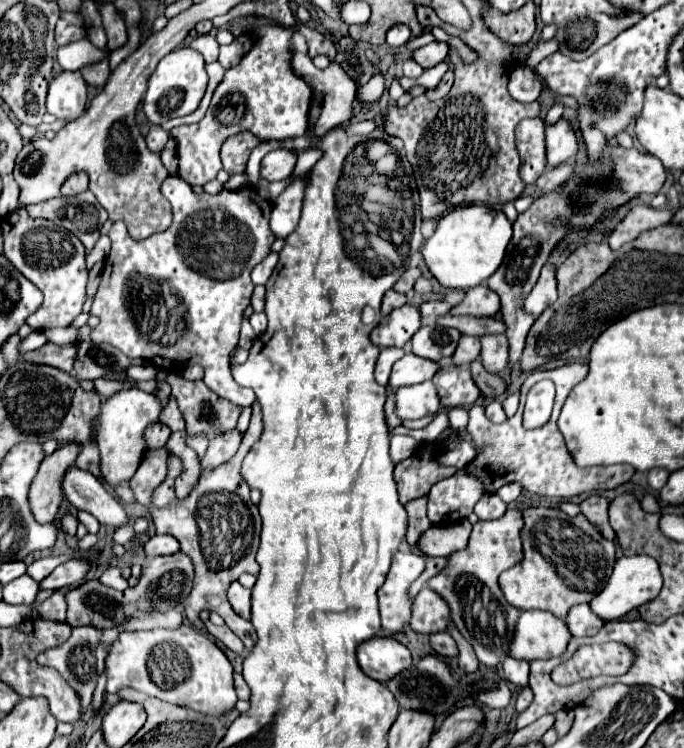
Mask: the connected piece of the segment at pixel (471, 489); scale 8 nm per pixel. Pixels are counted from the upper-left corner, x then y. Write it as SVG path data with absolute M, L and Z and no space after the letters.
M459 469L453 477L435 483L429 491L429 521L437 523L455 523L473 513L475 503L485 493L483 483L469 475L467 469Z

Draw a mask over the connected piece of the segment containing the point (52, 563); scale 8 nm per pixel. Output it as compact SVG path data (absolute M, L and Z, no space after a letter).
M59 555L59 557L43 557L43 559L37 559L33 561L29 567L27 567L27 575L31 575L35 581L41 581L45 579L59 563L63 561L69 561L71 557L69 555Z

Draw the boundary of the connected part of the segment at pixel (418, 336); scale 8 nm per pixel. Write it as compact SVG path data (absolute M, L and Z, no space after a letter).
M421 327L413 335L413 353L431 361L441 361L453 355L461 333L457 329L443 329L443 327Z

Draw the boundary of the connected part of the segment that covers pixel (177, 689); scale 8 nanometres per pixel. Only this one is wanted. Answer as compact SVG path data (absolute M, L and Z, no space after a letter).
M181 625L177 631L125 631L111 645L105 665L107 693L131 687L203 715L223 715L225 711L233 711L237 705L233 667L229 659L209 635L193 629L191 625Z

